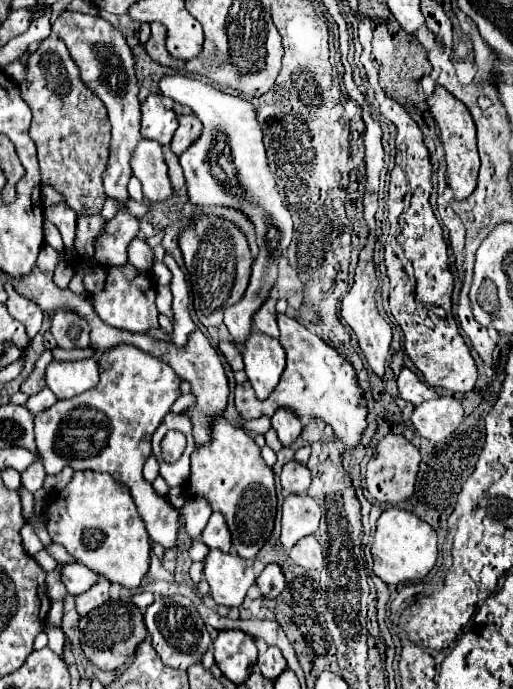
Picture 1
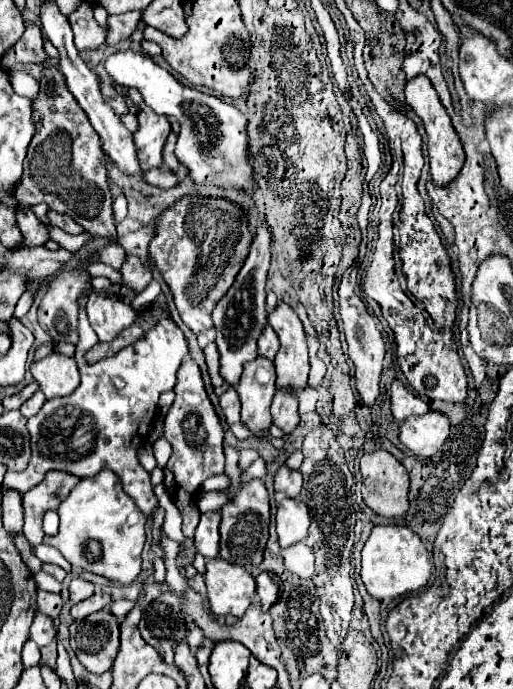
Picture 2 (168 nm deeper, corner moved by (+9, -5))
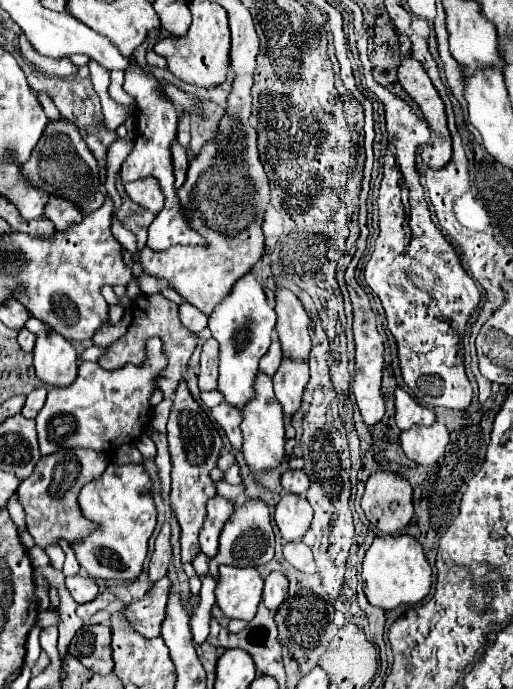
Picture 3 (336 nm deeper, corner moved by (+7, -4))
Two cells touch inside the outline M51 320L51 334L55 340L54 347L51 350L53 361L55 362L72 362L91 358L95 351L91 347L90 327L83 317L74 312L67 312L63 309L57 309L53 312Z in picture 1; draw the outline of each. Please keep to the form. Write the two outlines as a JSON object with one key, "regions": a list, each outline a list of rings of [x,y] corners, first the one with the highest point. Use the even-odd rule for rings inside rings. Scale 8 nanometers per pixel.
{"regions":[[[[57,309],[51,320],[54,346],[64,350],[88,349],[91,347],[90,327],[83,317],[74,312]]],[[[54,346],[51,350],[53,361],[55,362],[72,362],[77,360],[83,360],[91,358],[95,355],[92,347],[88,349],[72,349],[64,350]]]]}

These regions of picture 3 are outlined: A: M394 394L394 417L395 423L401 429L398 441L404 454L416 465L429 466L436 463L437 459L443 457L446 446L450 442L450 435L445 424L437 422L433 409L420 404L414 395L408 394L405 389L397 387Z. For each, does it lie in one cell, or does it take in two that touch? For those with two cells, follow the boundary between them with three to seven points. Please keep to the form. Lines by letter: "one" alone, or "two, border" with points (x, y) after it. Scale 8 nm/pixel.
A: two, border (435, 421), (430, 424), (416, 423), (401, 431)

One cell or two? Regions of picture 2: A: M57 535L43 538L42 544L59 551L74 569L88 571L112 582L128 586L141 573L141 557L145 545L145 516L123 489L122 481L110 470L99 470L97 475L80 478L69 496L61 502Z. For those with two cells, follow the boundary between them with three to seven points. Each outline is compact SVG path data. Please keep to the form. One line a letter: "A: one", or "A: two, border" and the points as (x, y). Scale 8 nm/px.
A: one

